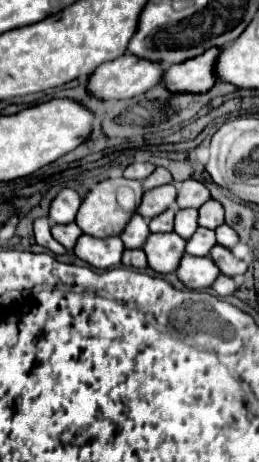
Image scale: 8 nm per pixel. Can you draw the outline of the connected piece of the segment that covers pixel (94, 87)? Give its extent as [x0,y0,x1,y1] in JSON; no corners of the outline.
[86,55,164,101]

